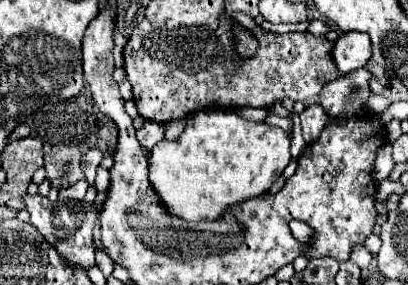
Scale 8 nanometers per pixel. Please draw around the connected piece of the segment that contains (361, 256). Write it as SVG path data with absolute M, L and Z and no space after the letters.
M359 245L355 251L351 251L351 261L359 267L359 269L367 269L373 261L371 253L365 249L365 245Z

